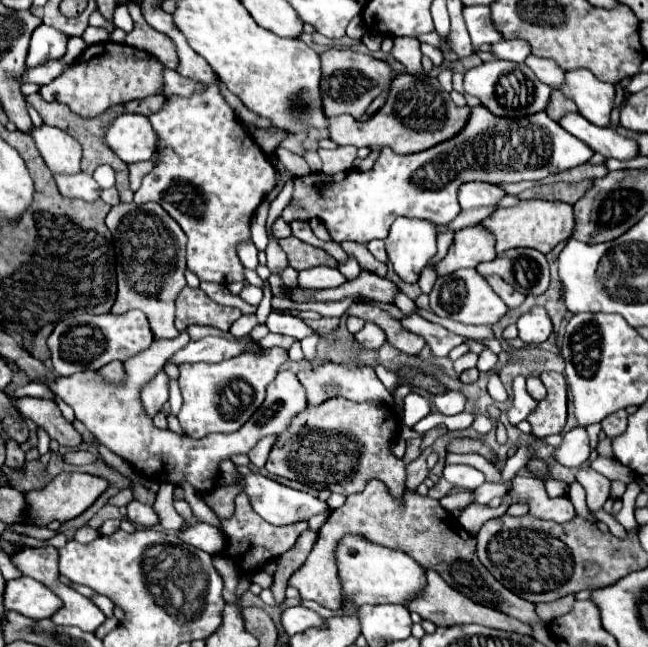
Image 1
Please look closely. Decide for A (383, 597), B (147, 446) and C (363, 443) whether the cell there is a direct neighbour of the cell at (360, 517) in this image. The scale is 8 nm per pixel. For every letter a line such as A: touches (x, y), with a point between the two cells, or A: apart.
A: touches (372, 543)
B: apart
C: touches (380, 481)

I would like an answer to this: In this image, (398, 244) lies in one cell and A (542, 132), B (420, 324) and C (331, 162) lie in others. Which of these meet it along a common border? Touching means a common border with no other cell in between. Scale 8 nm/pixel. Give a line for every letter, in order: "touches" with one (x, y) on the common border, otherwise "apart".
A: touches (410, 217)
B: apart
C: apart

